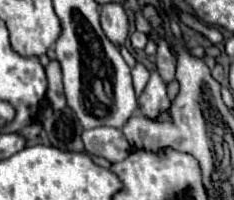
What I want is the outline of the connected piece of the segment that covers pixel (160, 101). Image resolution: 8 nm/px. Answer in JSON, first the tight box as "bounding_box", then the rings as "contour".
{"bounding_box":[138,72,170,118],"contour":[[[152,72],[142,96],[138,98],[140,112],[146,118],[158,118],[162,112],[170,108],[170,98],[166,94],[166,82],[158,76],[158,72]]]}

